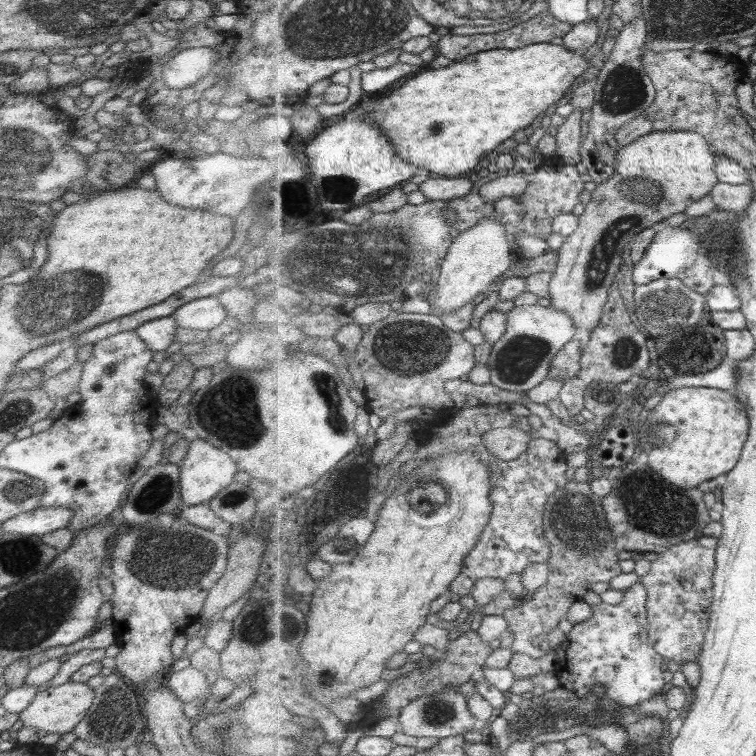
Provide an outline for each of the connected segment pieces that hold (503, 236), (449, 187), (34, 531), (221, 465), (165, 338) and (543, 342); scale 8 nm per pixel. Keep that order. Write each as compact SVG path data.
M484 218L474 228L460 234L443 260L438 281L438 299L434 306L450 314L474 302L480 294L488 294L490 286L500 279L516 262L510 232L506 224L496 218Z
M431 176L420 184L420 190L430 201L464 199L473 194L474 182L464 177Z
M36 508L3 522L3 534L42 536L60 528L67 528L74 518L68 508Z
M196 438L189 442L189 446L188 455L180 465L180 497L185 507L212 501L216 494L236 480L235 475L237 474L234 460L226 452L215 448L214 444L206 442L202 438Z
M174 315L150 320L135 328L138 336L154 352L164 352L174 342L178 323Z
M515 306L508 312L508 320L508 332L493 345L488 366L492 372L492 383L519 393L528 392L548 379L554 358L583 333L574 316L552 306Z

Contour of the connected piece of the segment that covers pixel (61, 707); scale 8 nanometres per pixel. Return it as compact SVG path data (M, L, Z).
M64 682L64 684L50 686L46 690L38 692L28 708L19 713L19 719L22 720L23 726L30 726L38 731L66 734L66 732L73 732L76 724L86 716L94 698L94 688L88 683Z

